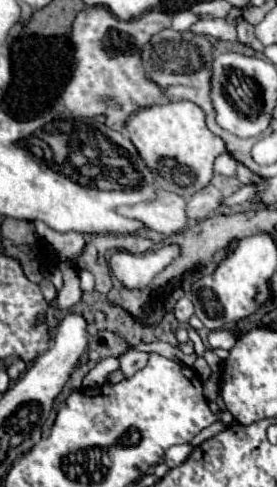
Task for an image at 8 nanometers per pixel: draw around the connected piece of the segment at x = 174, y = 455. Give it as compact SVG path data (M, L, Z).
M174 445L174 447L170 447L170 449L166 451L164 463L166 463L168 467L176 467L176 465L180 465L182 461L186 461L186 457L190 455L190 451L192 451L192 445Z

